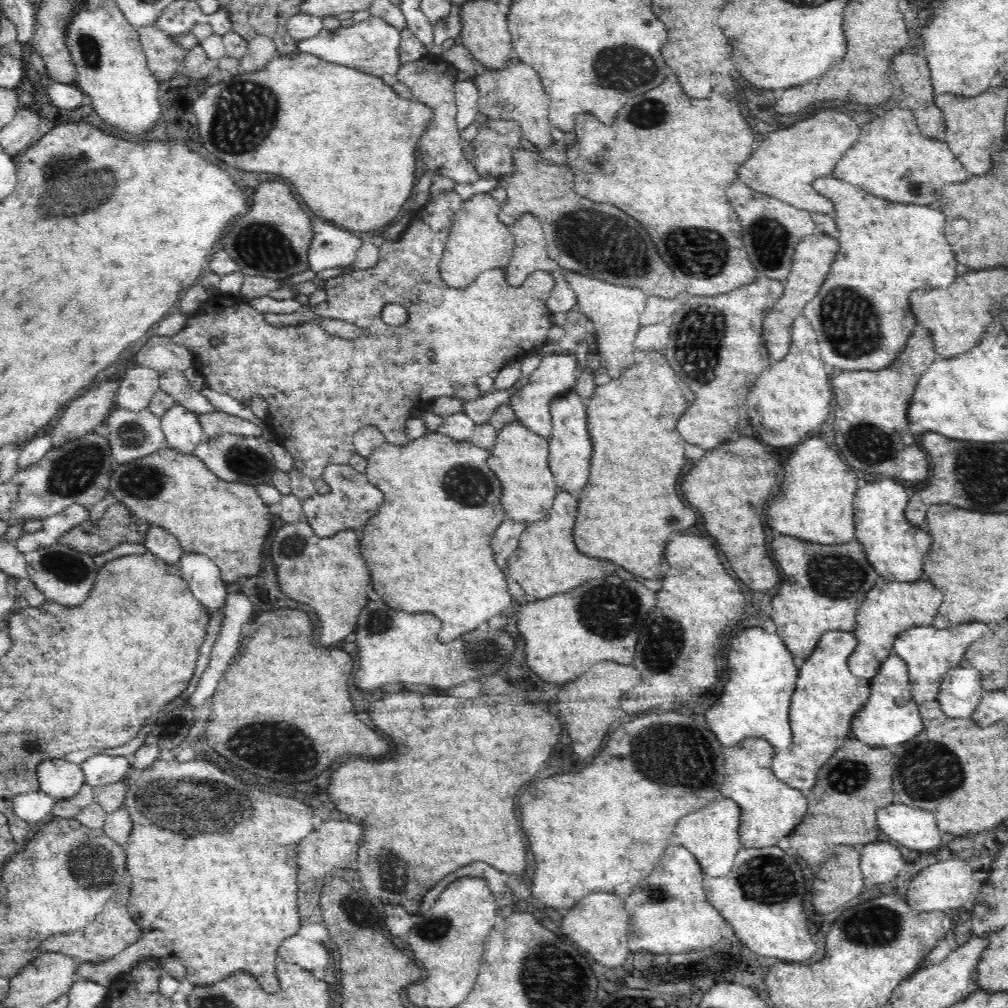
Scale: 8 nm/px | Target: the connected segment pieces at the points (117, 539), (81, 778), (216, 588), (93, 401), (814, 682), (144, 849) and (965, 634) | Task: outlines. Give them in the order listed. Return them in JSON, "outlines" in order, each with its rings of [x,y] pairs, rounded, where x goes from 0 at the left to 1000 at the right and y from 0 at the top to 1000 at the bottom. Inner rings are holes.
{"outlines":[[[[121,498],[109,501],[103,507],[101,514],[93,518],[79,518],[60,532],[58,540],[65,541],[90,553],[97,552],[121,539],[143,540],[149,521],[142,515],[134,514],[133,507]]],[[[64,753],[41,756],[37,768],[39,784],[60,795],[71,792],[86,777],[80,759]]],[[[183,547],[177,563],[179,571],[188,579],[191,590],[210,609],[214,605],[220,605],[226,591],[225,578],[221,576],[218,563],[207,552]]],[[[113,373],[109,379],[101,379],[97,385],[71,397],[51,429],[53,442],[79,435],[81,431],[99,423],[114,405],[119,380]]],[[[821,626],[813,632],[808,647],[793,663],[794,673],[784,700],[788,734],[783,744],[770,744],[765,761],[772,773],[790,784],[796,784],[800,790],[806,788],[804,784],[810,780],[813,760],[829,748],[841,730],[845,731],[843,718],[847,708],[861,696],[865,685],[863,675],[845,669],[841,659],[850,639],[847,627]]],[[[210,745],[210,757],[208,758],[204,754],[188,754],[188,756],[177,756],[176,753],[169,756],[155,754],[150,761],[145,762],[141,766],[141,770],[134,777],[126,781],[123,798],[129,806],[132,815],[132,822],[128,829],[128,835],[125,837],[126,842],[124,843],[126,849],[126,875],[130,880],[128,903],[130,904],[131,911],[140,919],[142,930],[106,953],[100,955],[77,953],[75,964],[71,968],[74,973],[93,973],[103,978],[109,978],[111,972],[115,972],[117,967],[127,964],[139,953],[151,952],[157,953],[158,958],[175,970],[175,972],[178,972],[178,974],[186,972],[192,979],[222,972],[222,970],[226,970],[226,966],[242,962],[242,964],[248,964],[258,974],[258,978],[264,984],[272,986],[272,984],[278,982],[275,956],[272,956],[272,954],[274,954],[276,938],[280,937],[280,933],[286,931],[286,929],[292,929],[296,925],[296,921],[298,921],[294,843],[297,842],[296,835],[300,831],[304,831],[312,823],[312,817],[310,817],[310,808],[312,806],[310,806],[310,802],[306,798],[302,798],[302,796],[298,796],[294,792],[286,792],[286,790],[278,790],[278,788],[264,788],[264,786],[254,784],[254,782],[250,782],[246,778],[240,778],[236,772],[232,771],[241,770],[243,762],[232,758],[232,756],[228,756],[226,752],[222,752],[212,745]],[[194,782],[198,782],[198,790],[192,790]]],[[[977,617],[948,620],[941,624],[910,621],[893,628],[887,636],[886,649],[891,650],[901,660],[906,693],[912,699],[929,694],[937,669],[957,659],[956,649],[959,648],[960,641],[981,628],[981,620]]]]}

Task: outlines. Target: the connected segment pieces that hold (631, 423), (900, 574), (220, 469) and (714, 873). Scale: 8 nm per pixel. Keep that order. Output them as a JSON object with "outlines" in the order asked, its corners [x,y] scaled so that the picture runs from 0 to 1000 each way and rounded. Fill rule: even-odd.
{"outlines":[[[[645,348],[640,353],[636,360],[617,367],[614,375],[593,382],[582,401],[582,416],[589,438],[589,450],[587,450],[585,476],[575,492],[575,502],[573,502],[575,508],[569,522],[569,536],[577,550],[587,550],[587,554],[599,554],[611,558],[613,562],[637,573],[653,573],[663,534],[669,528],[683,526],[690,520],[690,508],[685,502],[681,502],[671,490],[673,472],[681,460],[679,454],[681,438],[671,429],[671,419],[687,403],[688,391],[675,377],[675,373],[669,371],[669,367],[663,363],[657,351]]],[[[887,476],[859,478],[851,484],[847,494],[849,506],[849,534],[857,542],[863,560],[869,563],[873,572],[887,577],[907,577],[915,571],[917,552],[925,542],[925,532],[905,522],[899,514],[901,500],[899,484]]],[[[219,428],[210,435],[203,434],[190,448],[199,454],[204,462],[216,474],[228,478],[244,478],[250,482],[264,479],[270,480],[270,472],[276,466],[272,461],[272,453],[266,444],[266,438],[260,433],[230,431],[229,428]]],[[[716,792],[712,796],[706,796],[706,800],[700,800],[688,808],[683,808],[675,812],[671,819],[671,829],[675,831],[675,837],[683,843],[696,857],[696,863],[706,871],[717,870],[726,863],[730,848],[738,841],[733,828],[735,803],[733,798],[724,792]]]]}

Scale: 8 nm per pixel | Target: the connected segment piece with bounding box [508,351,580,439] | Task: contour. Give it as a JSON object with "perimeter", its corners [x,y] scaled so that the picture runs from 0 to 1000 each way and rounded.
{"perimeter":[[[557,348],[546,353],[541,353],[535,363],[526,372],[524,381],[519,383],[505,397],[505,402],[510,406],[512,417],[523,423],[528,429],[545,435],[549,426],[546,402],[556,390],[567,387],[571,381],[575,366],[570,348]]]}

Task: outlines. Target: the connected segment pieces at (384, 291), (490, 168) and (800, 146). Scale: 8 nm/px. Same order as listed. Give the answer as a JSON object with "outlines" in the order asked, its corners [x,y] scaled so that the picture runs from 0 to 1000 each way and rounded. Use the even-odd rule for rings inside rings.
{"outlines":[[[[448,188],[438,189],[437,192],[431,192],[422,202],[421,206],[413,212],[412,218],[417,218],[419,222],[417,224],[407,223],[399,234],[392,239],[382,239],[381,242],[376,246],[376,259],[371,266],[367,268],[355,268],[349,269],[347,272],[339,272],[333,276],[327,276],[322,280],[322,300],[317,303],[310,305],[310,311],[312,311],[312,319],[302,319],[302,321],[296,321],[293,323],[282,323],[274,324],[269,323],[264,319],[264,316],[260,314],[258,310],[250,306],[250,304],[243,302],[236,295],[219,293],[218,291],[213,292],[207,297],[206,302],[202,302],[200,306],[195,307],[192,312],[189,312],[183,327],[179,327],[177,331],[169,334],[171,339],[177,341],[184,341],[188,347],[193,347],[193,363],[200,368],[203,375],[204,383],[210,387],[217,389],[218,391],[226,390],[230,395],[240,399],[246,400],[249,397],[250,391],[257,391],[262,393],[262,398],[266,400],[268,415],[268,423],[270,423],[271,433],[274,433],[274,437],[278,441],[281,441],[286,448],[288,448],[292,461],[292,465],[296,465],[301,468],[304,472],[307,472],[313,480],[313,486],[315,489],[323,489],[325,487],[325,480],[320,475],[321,465],[325,461],[345,461],[347,452],[351,450],[352,445],[349,439],[350,431],[355,429],[361,422],[373,423],[382,433],[382,438],[397,441],[405,439],[407,438],[406,433],[401,428],[403,423],[403,417],[407,415],[407,407],[411,405],[423,406],[425,401],[436,394],[452,394],[458,396],[473,397],[478,393],[477,389],[472,384],[472,377],[477,373],[482,373],[490,367],[496,367],[500,363],[508,360],[510,357],[520,358],[524,351],[534,348],[536,344],[544,340],[543,331],[546,329],[546,325],[549,321],[549,311],[543,305],[543,298],[548,291],[550,279],[546,272],[536,268],[528,272],[523,279],[519,280],[518,284],[509,285],[504,282],[502,275],[502,268],[500,267],[488,267],[482,268],[477,271],[472,279],[467,283],[466,286],[462,287],[448,287],[442,283],[442,280],[438,277],[437,271],[437,259],[439,255],[441,242],[445,235],[450,214],[453,208],[459,201],[459,196]],[[385,302],[397,302],[405,309],[405,317],[398,323],[388,323],[380,319],[377,313],[377,308]],[[319,314],[323,316],[341,317],[347,321],[351,320],[354,325],[358,325],[358,333],[353,336],[343,336],[336,332],[329,332],[317,324],[314,320],[313,315]],[[210,335],[220,335],[220,341],[217,343],[210,343],[208,337]],[[430,348],[431,354],[427,356],[425,349]]],[[[483,118],[476,122],[468,141],[464,143],[464,160],[468,167],[478,177],[496,177],[500,174],[509,174],[512,171],[510,153],[512,148],[517,147],[519,131],[514,120],[492,120]]],[[[813,109],[808,117],[796,119],[782,129],[764,131],[746,157],[732,169],[732,175],[744,187],[760,190],[790,206],[827,212],[826,200],[813,192],[807,181],[826,172],[837,151],[851,139],[851,133],[853,127],[843,115],[829,109]],[[748,179],[752,185],[748,185]]]]}

